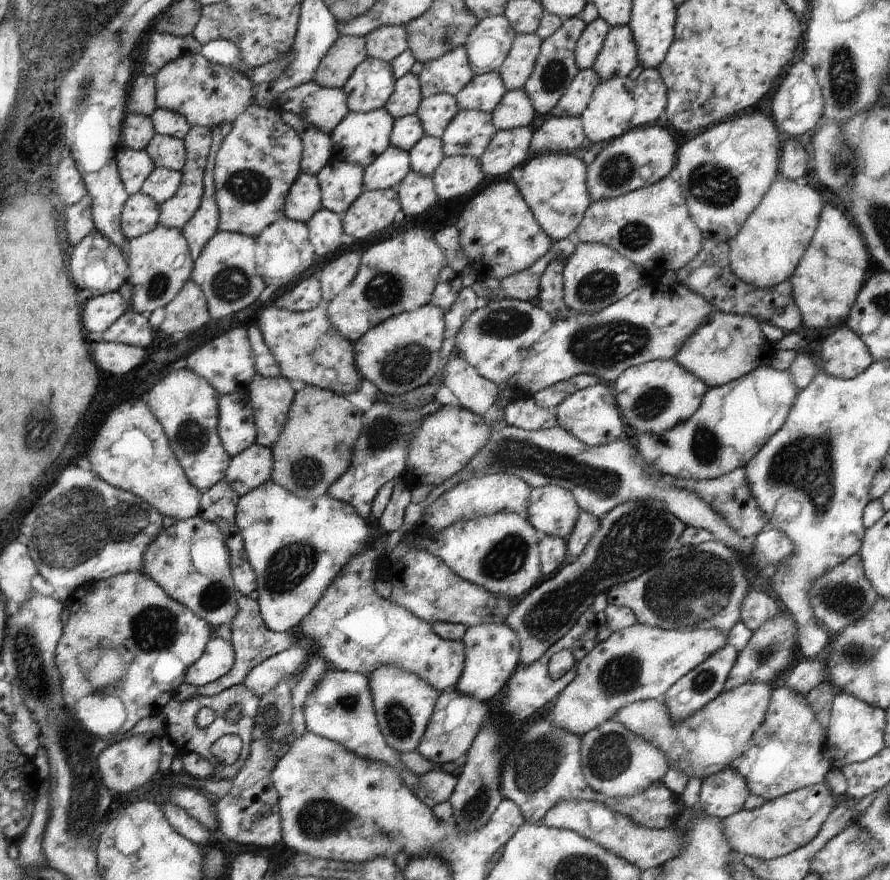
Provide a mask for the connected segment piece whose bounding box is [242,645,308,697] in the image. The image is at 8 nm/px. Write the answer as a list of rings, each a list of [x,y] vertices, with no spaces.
[[[294,645],[256,666],[242,683],[262,697],[272,691],[279,681],[284,681],[284,677],[296,674],[302,668],[307,652]]]

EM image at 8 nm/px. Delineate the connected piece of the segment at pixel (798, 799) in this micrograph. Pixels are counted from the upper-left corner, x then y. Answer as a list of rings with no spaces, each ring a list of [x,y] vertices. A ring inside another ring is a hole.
[[[816,784],[767,801],[759,808],[740,810],[723,820],[723,834],[740,856],[768,861],[807,846],[818,835],[836,806],[836,798],[828,784]]]

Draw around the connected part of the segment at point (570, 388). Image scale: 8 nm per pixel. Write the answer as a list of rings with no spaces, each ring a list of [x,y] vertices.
[[[580,374],[566,381],[558,382],[545,390],[539,391],[534,397],[534,402],[542,409],[552,409],[559,406],[569,395],[575,391],[596,385],[598,379],[595,375]]]

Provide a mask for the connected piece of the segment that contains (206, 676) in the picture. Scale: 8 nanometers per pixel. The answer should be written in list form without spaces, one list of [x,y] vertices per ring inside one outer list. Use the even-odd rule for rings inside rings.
[[[214,634],[202,657],[188,668],[185,683],[196,687],[211,684],[232,670],[235,659],[232,644]]]

